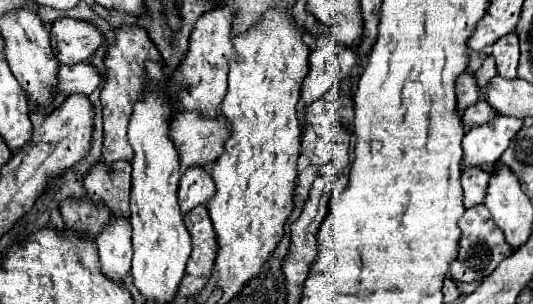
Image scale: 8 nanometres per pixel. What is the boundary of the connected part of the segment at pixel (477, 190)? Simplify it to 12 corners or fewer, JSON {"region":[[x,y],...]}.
{"region":[[464,170],[464,208],[484,204],[490,172]]}

